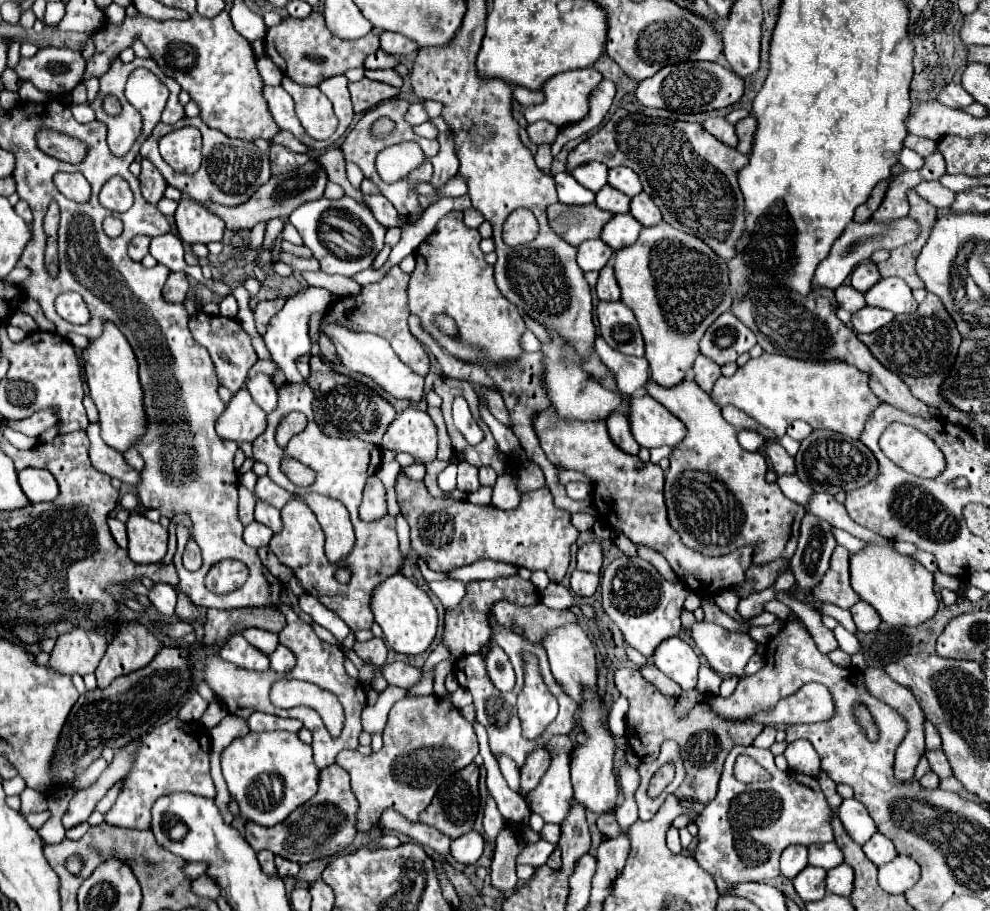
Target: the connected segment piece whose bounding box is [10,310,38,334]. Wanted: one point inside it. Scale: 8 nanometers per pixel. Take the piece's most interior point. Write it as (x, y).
(19, 319)

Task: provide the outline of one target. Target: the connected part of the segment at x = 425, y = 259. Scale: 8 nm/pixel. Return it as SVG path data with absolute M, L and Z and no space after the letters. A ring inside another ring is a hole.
M450 212L438 222L436 230L414 254L416 270L408 286L410 312L420 316L422 326L452 356L466 358L466 362L506 362L506 358L516 358L522 352L518 350L518 334L526 326L518 308L496 288L494 268L486 264L480 240L478 230L464 226L462 212ZM438 314L448 314L456 322L456 336L448 336L434 326Z

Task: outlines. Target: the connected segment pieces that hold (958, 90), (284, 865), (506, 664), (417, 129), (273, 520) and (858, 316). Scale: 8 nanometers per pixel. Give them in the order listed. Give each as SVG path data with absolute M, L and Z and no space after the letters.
M954 82L946 84L938 92L936 100L942 102L942 104L946 104L946 106L950 106L950 108L964 108L964 106L968 106L968 104L974 102L974 98L970 98L970 94L960 84L954 84Z
M276 856L276 868L278 868L278 876L280 876L280 878L286 878L286 876L296 878L296 876L298 876L298 870L300 870L300 864Z
M494 646L494 650L490 650L486 664L488 664L488 674L494 682L494 686L498 686L498 690L508 692L510 688L514 688L516 676L512 670L512 664L506 658L506 654L502 654L502 650L498 650L498 646Z
M425 122L420 125L414 126L413 131L417 135L428 139L436 139L438 135L438 130L436 130L436 127L430 122Z
M256 500L256 520L262 522L262 524L266 524L268 528L272 528L274 532L278 532L282 528L280 510L276 510L274 506L270 506L264 500Z
M864 306L862 310L852 314L852 326L856 332L874 332L888 324L894 318L890 310L884 308L874 308L874 306Z

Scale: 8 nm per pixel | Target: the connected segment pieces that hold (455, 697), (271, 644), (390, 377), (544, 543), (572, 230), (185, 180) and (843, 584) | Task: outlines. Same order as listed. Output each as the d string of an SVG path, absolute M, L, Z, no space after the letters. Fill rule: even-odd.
M459 687L454 694L452 694L452 704L458 709L462 709L469 704L472 704L472 694L466 688ZM468 702L468 704L466 704Z
M246 628L242 632L242 636L252 646L256 646L258 650L262 650L264 654L272 654L276 650L276 646L278 646L278 634L268 632L268 630L262 630L262 628Z
M320 322L320 332L326 334L336 348L336 356L340 358L340 362L352 370L352 372L362 372L366 376L370 376L372 380L376 380L384 392L396 396L396 398L406 398L410 402L420 402L424 396L424 378L414 374L406 364L400 362L400 358L394 354L390 342L386 342L384 338L378 338L376 334L366 334L366 332L354 332L348 330L340 324L322 324Z
M398 476L396 496L406 522L410 524L412 550L426 560L428 568L448 572L478 560L508 562L528 570L544 570L552 582L562 582L570 564L570 546L578 540L578 530L570 522L570 514L552 502L550 490L538 488L526 492L514 510L498 510L492 506L474 506L428 494L424 482ZM436 544L436 546L430 546Z
M558 202L548 208L550 226L554 228L554 232L562 234L572 246L578 246L588 238L600 238L600 232L610 218L612 214L600 210L596 204L566 206Z
M182 118L182 122L176 122L174 126L166 126L159 122L154 128L150 138L142 142L140 146L142 158L148 158L166 178L166 182L174 188L178 188L182 194L190 196L192 200L206 204L206 202L216 202L222 206L238 206L244 204L268 178L270 178L270 162L268 154L260 152L252 142L248 140L234 140L220 130L214 130L202 122L202 118ZM182 126L194 126L202 134L202 166L194 174L180 174L174 172L166 162L162 160L158 152L158 141L170 131L182 128Z
M836 546L828 572L824 574L820 584L810 592L808 606L818 610L822 604L834 604L850 610L856 602L860 602L860 596L850 586L848 560L850 552L844 546Z

